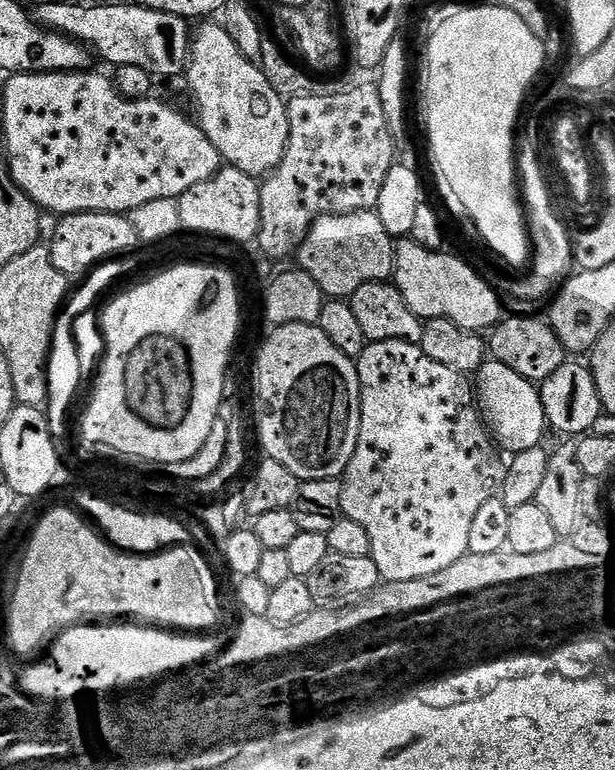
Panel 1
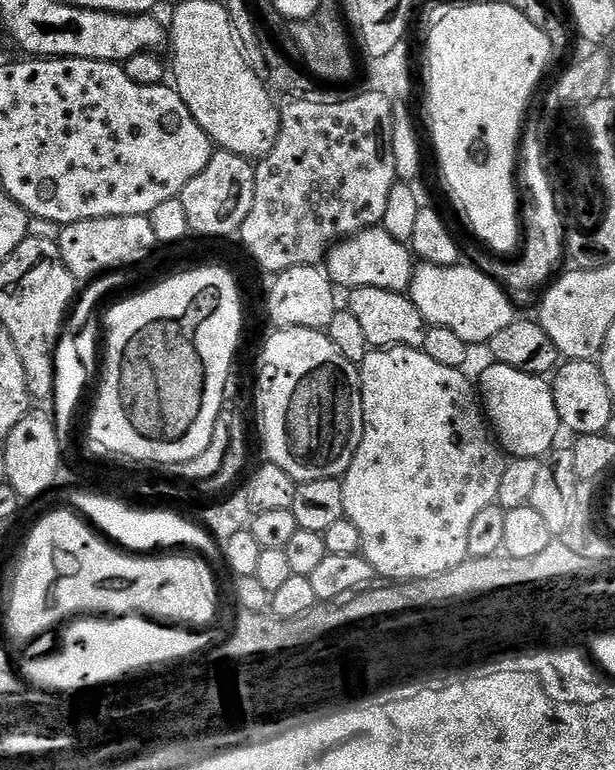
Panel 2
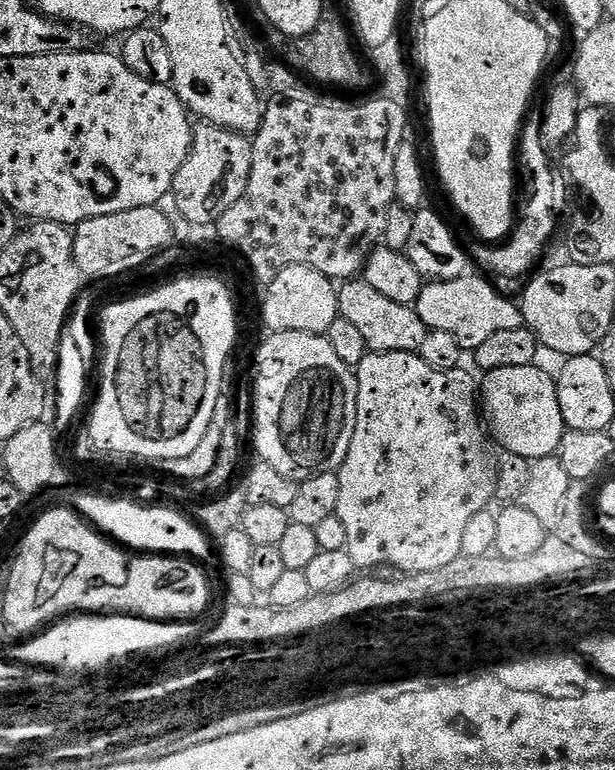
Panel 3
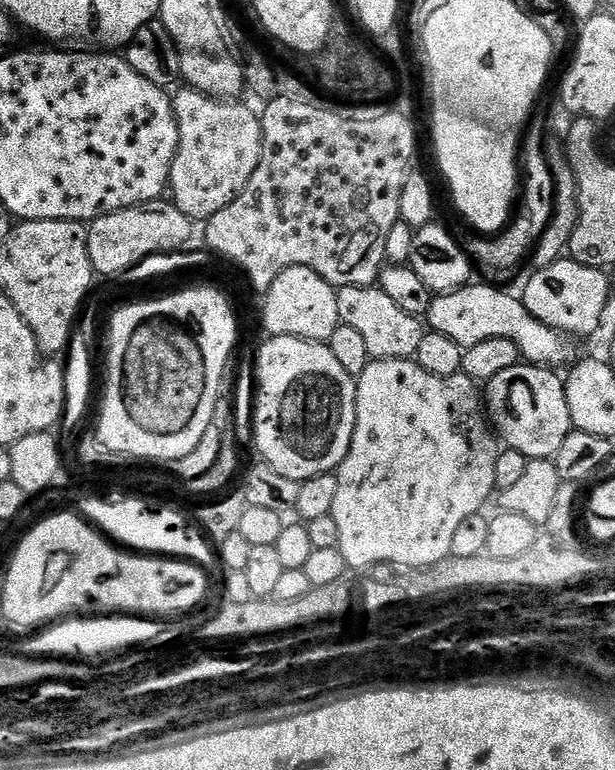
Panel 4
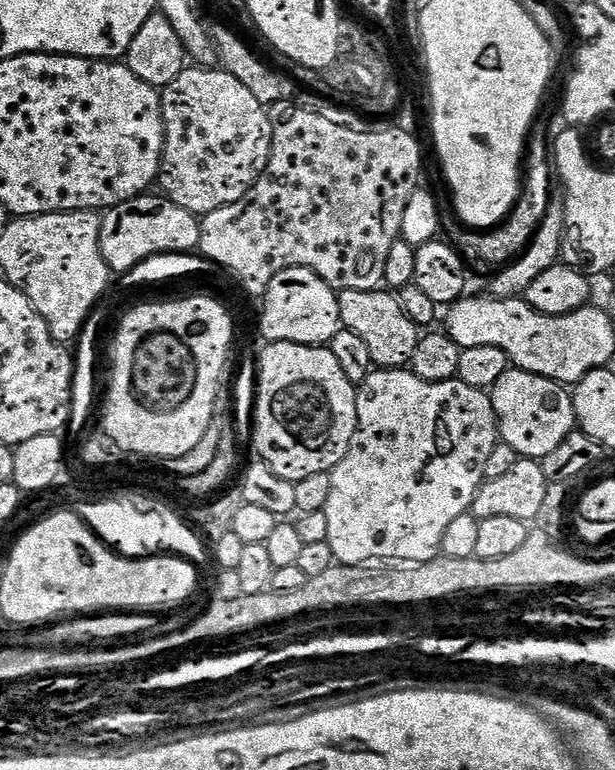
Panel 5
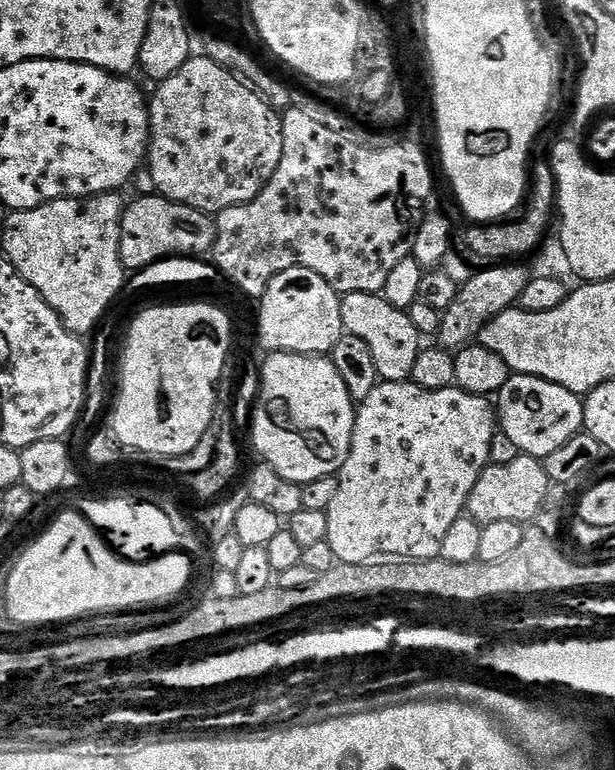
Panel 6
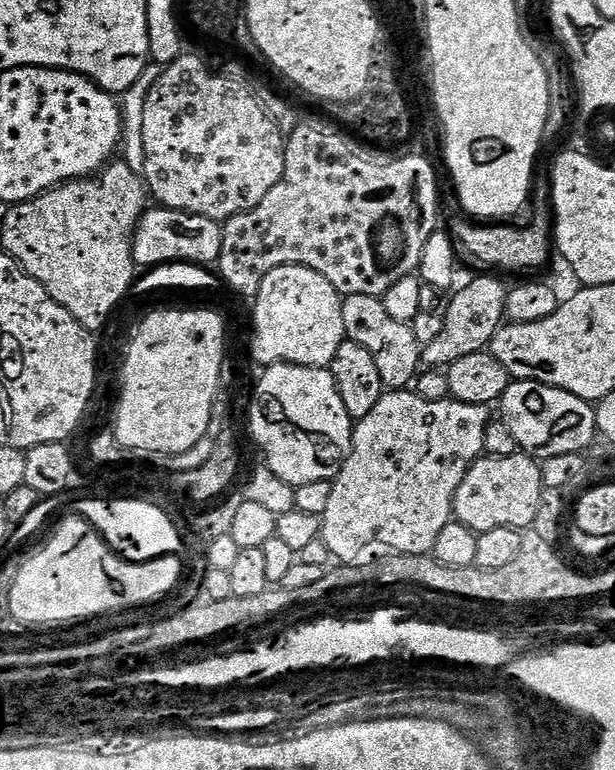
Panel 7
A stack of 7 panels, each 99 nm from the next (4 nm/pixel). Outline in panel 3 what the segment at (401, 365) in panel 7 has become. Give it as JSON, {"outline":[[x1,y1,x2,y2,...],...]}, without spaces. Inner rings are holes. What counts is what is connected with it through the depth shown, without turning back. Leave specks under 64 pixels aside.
{"outline":[[363,278,345,280,339,285,336,297,340,315,362,333,369,352,415,352,419,353,426,334,430,331,418,318,415,307,402,302,393,302,379,290,374,290]]}

